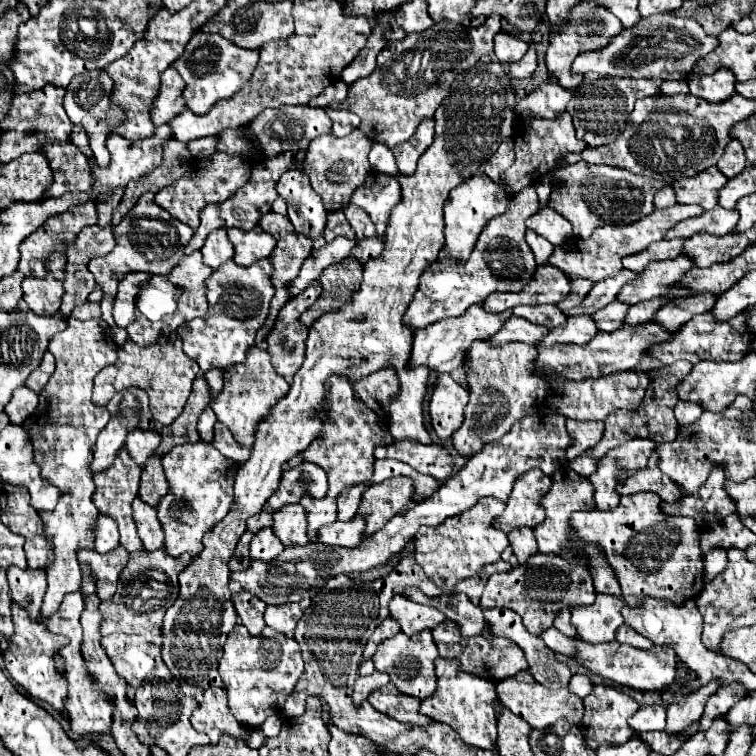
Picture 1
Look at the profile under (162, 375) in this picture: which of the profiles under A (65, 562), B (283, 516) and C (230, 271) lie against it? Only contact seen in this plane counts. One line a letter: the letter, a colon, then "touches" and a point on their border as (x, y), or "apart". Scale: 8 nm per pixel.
A: touches (96, 376)
B: apart
C: touches (189, 357)

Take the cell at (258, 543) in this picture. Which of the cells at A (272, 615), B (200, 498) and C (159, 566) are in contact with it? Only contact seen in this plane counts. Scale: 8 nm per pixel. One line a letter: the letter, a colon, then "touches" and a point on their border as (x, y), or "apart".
A: apart
B: apart
C: apart

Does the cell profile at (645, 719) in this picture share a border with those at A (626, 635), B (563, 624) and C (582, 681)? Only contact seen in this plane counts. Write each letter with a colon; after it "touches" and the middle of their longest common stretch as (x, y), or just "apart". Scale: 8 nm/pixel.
A: apart
B: apart
C: apart

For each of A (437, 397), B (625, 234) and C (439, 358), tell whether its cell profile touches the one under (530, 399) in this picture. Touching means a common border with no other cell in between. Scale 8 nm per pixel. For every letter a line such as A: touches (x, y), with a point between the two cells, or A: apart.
A: touches (463, 415)
B: apart
C: touches (468, 348)

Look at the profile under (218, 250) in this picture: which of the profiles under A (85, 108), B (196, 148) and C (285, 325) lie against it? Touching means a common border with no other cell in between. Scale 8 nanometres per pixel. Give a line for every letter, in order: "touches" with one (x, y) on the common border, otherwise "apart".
A: apart
B: apart
C: apart

